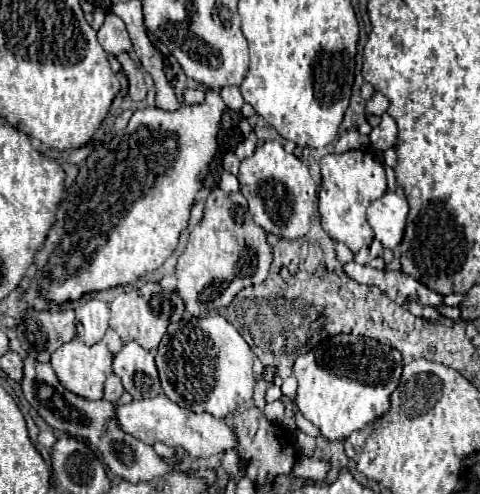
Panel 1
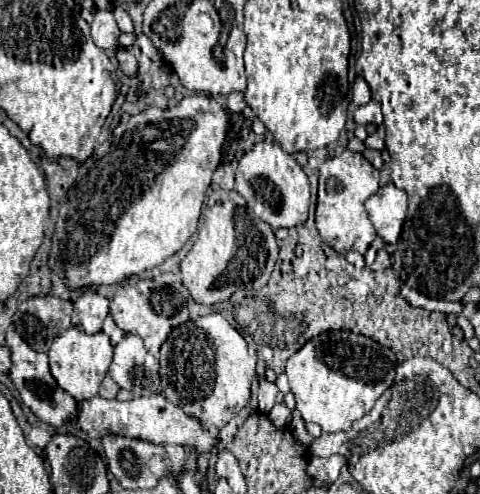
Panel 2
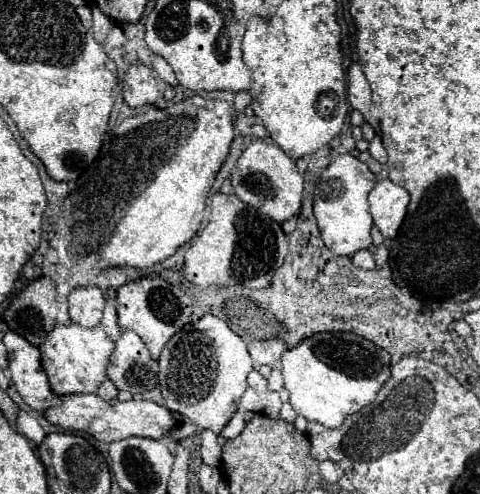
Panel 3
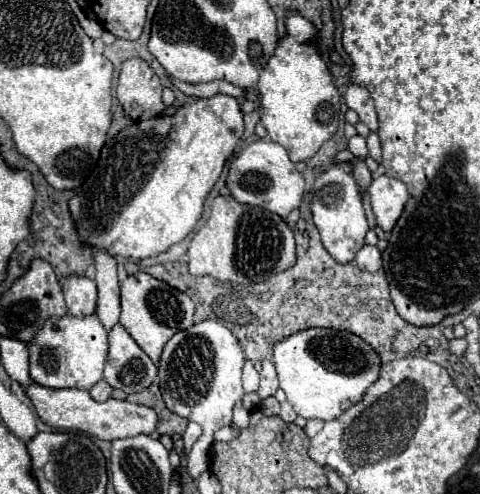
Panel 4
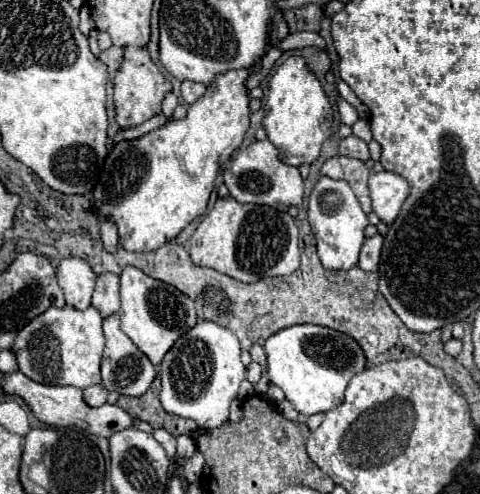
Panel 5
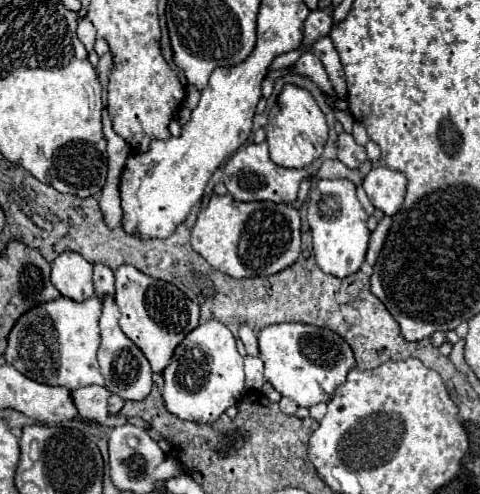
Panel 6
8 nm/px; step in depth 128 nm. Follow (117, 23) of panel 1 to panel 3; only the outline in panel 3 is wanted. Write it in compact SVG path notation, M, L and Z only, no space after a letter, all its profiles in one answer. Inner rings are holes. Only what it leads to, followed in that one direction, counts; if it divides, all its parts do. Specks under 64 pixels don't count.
M92 6L92 14L94 14L94 26L92 26L94 38L96 38L98 42L104 42L106 32L112 28L112 20L108 20L108 16L104 16L98 6Z

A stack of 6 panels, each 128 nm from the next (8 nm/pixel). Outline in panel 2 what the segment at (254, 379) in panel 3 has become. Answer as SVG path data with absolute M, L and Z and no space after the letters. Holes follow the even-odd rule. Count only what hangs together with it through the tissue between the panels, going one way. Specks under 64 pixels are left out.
M266 378L258 380L258 392L256 392L256 400L258 400L258 408L260 412L270 412L274 402L276 402L276 394L278 388L274 382L268 382Z

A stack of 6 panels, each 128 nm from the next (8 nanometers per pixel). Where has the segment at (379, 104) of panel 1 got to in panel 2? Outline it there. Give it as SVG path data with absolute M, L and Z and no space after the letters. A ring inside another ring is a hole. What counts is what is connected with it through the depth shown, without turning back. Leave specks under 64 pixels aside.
M374 100L368 102L366 106L358 106L354 110L354 122L360 124L360 126L366 126L366 124L374 122L376 120L376 110L378 110L378 104Z

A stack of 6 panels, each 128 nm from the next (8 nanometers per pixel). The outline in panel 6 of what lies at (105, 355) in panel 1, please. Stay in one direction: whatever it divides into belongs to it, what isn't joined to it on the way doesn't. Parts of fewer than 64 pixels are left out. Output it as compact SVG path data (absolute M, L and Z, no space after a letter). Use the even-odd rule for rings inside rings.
M60 296L56 300L34 306L24 312L10 330L4 358L24 376L40 384L62 386L68 390L90 384L104 386L104 378L96 360L96 350L100 346L100 310L102 300L98 296L92 296L84 302Z

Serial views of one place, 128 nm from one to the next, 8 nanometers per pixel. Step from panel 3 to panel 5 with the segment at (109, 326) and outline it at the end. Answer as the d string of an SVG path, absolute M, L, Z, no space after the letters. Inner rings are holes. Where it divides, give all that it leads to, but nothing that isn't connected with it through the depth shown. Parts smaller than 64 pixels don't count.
M102 216L102 220L100 220L100 236L102 236L104 248L108 248L108 252L112 252L118 246L118 228L106 216ZM100 274L96 278L92 306L98 308L98 312L102 316L110 316L110 314L118 312L120 294L118 294L118 276L116 274Z

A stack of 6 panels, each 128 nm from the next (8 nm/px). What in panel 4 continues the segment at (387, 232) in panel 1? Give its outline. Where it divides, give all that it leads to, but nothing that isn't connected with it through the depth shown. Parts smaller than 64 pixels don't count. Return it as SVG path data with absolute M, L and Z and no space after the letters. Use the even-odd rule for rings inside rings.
M384 174L372 180L368 192L370 192L370 202L376 214L378 226L384 232L390 232L396 220L400 218L406 200L410 198L406 184L398 178L390 178Z

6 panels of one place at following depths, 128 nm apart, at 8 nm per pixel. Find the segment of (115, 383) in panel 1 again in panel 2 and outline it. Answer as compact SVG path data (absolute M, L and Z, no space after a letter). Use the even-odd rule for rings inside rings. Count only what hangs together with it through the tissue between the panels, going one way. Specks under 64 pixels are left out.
M106 376L102 380L102 384L100 384L98 396L102 396L102 398L116 398L116 392L118 392L118 386L114 384L114 380L110 376Z

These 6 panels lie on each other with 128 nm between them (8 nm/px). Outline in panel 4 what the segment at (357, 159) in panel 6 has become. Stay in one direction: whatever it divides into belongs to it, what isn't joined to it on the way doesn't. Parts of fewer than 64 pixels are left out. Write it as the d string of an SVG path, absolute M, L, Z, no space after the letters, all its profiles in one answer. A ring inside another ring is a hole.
M352 136L350 140L348 140L348 150L354 154L354 156L358 156L358 158L368 158L368 148L366 148L366 138L362 138L362 136Z

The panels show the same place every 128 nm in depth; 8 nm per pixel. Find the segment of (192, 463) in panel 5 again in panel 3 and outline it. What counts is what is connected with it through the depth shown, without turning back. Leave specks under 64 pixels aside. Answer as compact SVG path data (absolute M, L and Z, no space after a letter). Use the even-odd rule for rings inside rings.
M212 314L180 328L162 348L158 364L158 382L166 408L180 412L190 424L214 434L220 434L222 426L236 414L238 398L246 390L246 376L252 370L252 358L242 338Z

